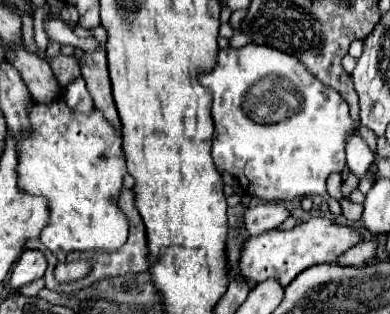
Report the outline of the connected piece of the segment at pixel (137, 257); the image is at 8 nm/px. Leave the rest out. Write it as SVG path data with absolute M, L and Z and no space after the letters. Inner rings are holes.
M123 188L123 190L119 192L119 208L121 208L121 212L129 218L129 238L127 238L127 242L123 244L123 248L119 248L119 250L115 250L115 252L87 250L87 252L71 252L71 254L67 254L67 262L73 262L73 260L89 260L89 262L93 264L93 272L91 272L85 280L79 280L79 282L73 282L73 284L57 284L55 278L53 278L53 268L55 268L55 264L57 264L55 254L53 254L53 252L47 252L47 248L43 248L43 244L41 244L39 240L27 240L27 244L25 244L27 248L41 250L41 252L45 254L45 258L47 258L47 264L49 264L49 266L47 266L43 278L45 278L45 286L47 286L49 290L55 290L55 292L79 292L79 290L83 290L83 288L87 288L87 286L93 286L95 282L99 282L99 280L103 280L103 278L111 278L111 276L127 276L127 274L139 274L139 272L145 272L145 270L149 268L149 264L147 264L145 226L143 226L143 220L141 220L141 216L139 216L135 204L133 204L133 192L131 192L131 190Z

